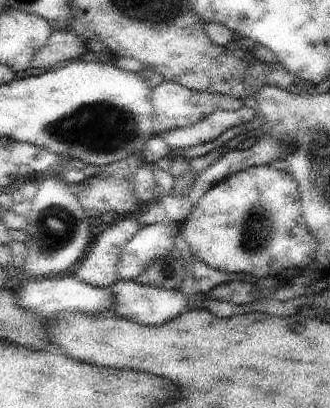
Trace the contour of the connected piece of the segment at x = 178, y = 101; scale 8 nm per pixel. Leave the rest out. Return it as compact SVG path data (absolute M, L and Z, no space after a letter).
M168 80L163 81L161 85L157 85L153 89L151 95L153 105L153 126L157 136L159 133L165 133L169 129L177 129L177 127L190 127L204 121L211 113L217 109L235 111L243 107L243 101L227 95L217 95L217 93L197 92L186 89L179 83Z

